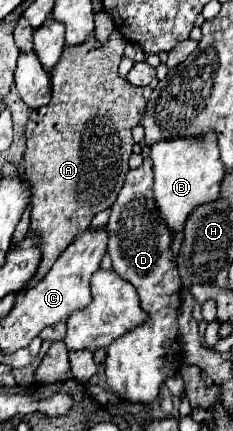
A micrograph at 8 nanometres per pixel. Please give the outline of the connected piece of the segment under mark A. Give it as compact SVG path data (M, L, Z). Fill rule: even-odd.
M111 32L105 44L99 44L95 36L79 46L67 44L51 70L51 102L31 112L25 132L25 178L35 186L31 230L43 238L43 260L29 284L37 284L53 268L61 252L85 232L93 216L115 202L123 186L129 170L127 160L135 144L131 128L141 122L141 110L145 108L143 90L123 82L117 74L125 46L127 40L119 32Z

